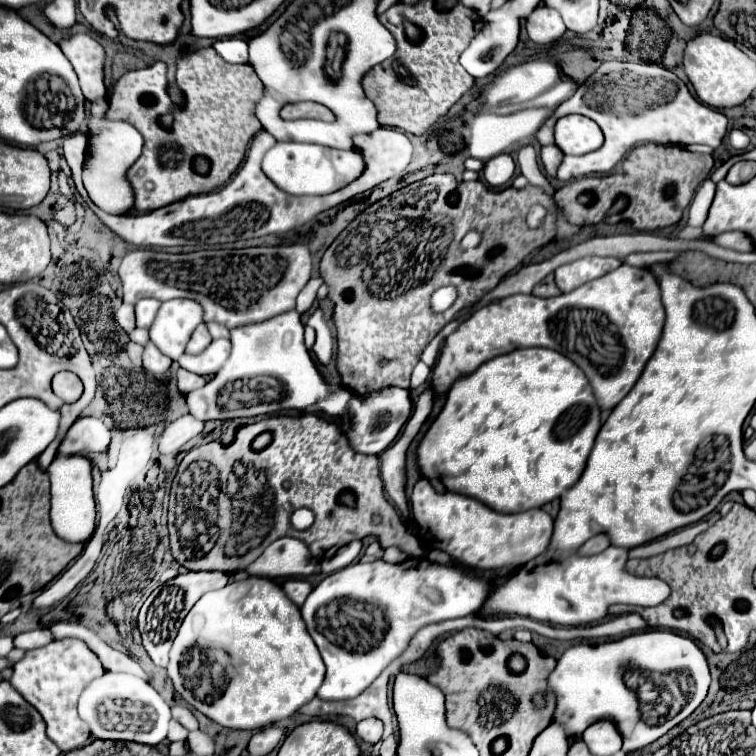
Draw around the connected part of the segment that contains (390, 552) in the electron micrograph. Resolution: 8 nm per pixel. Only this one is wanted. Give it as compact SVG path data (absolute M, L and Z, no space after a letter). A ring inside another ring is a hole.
M387 547L387 549L383 551L383 561L387 561L387 563L403 563L407 557L409 557L409 555L403 553L403 551L397 549L397 547Z

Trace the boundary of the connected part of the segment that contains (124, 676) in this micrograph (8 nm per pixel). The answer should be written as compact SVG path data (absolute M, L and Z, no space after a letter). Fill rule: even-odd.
M105 673L97 679L93 679L85 691L81 693L79 697L79 717L89 725L91 733L97 737L97 739L117 739L117 741L135 741L135 743L145 743L145 745L159 745L165 737L167 737L167 727L169 727L169 721L171 721L171 709L169 705L161 699L161 695L143 679L139 677L133 677L129 673ZM105 699L141 699L145 705L151 705L155 711L157 711L157 721L153 725L153 729L149 733L119 733L119 731L107 731L101 723L99 723L99 717L97 717L97 707L105 701Z

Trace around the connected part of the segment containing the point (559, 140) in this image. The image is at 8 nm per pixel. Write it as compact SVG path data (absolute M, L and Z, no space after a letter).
M565 115L555 125L555 145L567 155L585 155L603 145L603 133L585 115Z

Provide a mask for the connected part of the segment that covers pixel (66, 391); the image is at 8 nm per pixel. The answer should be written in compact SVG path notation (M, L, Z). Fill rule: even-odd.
M62 371L57 373L51 382L53 392L65 403L76 402L83 393L83 383L75 373Z

